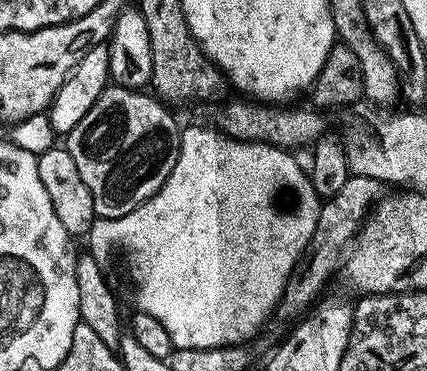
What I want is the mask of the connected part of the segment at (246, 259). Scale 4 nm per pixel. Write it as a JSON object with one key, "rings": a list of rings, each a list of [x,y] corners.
{"rings":[[[184,127],[179,134],[179,157],[177,166],[165,178],[165,186],[153,194],[133,214],[125,214],[121,218],[109,218],[108,220],[96,219],[85,237],[89,252],[100,262],[106,261],[107,251],[111,244],[124,248],[131,255],[135,263],[135,296],[139,299],[138,311],[153,314],[165,330],[169,330],[169,338],[173,338],[176,348],[226,348],[239,346],[247,340],[267,320],[267,315],[276,311],[279,299],[288,280],[291,279],[291,271],[295,269],[295,263],[303,255],[303,251],[309,247],[309,238],[313,238],[313,230],[317,226],[317,218],[321,207],[321,198],[317,190],[313,190],[310,175],[305,168],[294,160],[292,153],[286,148],[274,148],[268,144],[257,144],[245,140],[232,140],[230,136],[223,135],[222,131],[210,132],[207,128]]]}

